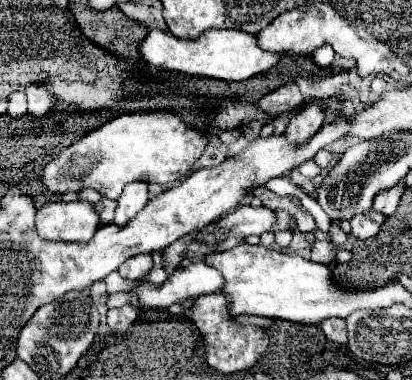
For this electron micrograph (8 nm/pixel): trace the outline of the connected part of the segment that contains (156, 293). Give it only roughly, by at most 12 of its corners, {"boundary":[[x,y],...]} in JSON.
{"boundary":[[191,262],[163,284],[133,290],[145,308],[213,294],[223,276]]}

